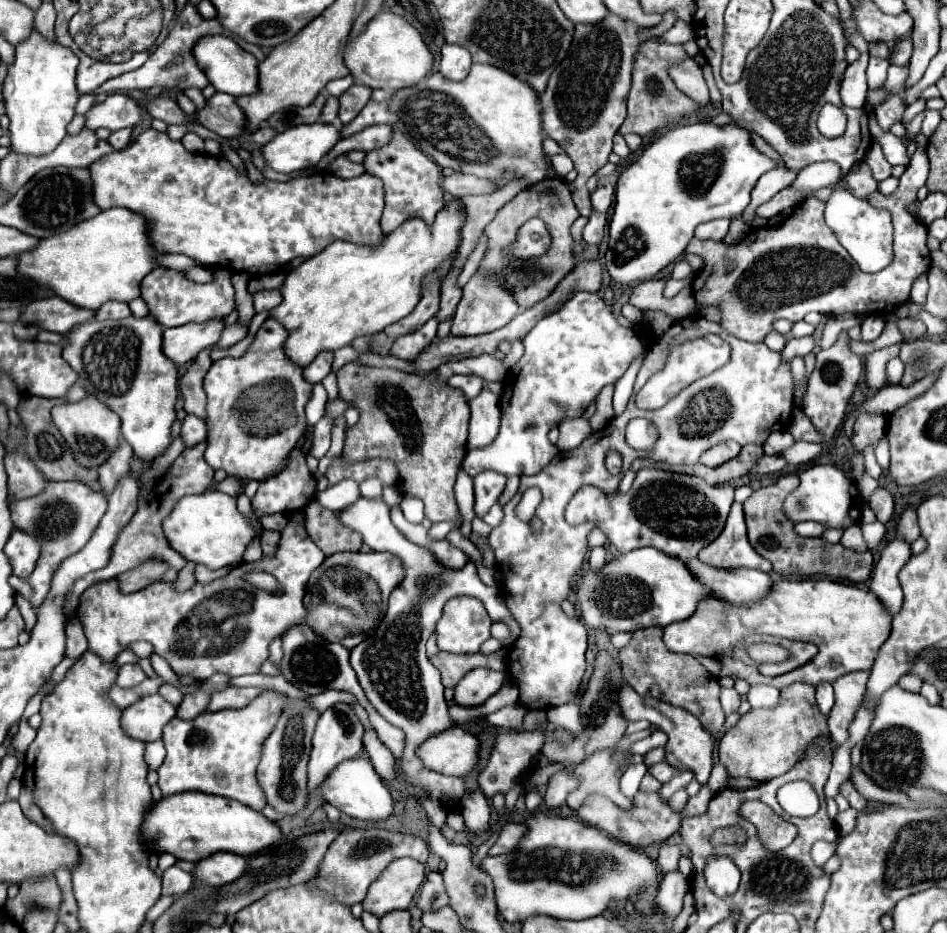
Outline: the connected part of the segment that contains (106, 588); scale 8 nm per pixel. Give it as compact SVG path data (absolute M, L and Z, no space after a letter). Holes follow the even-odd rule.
M290 520L280 534L276 554L264 556L258 562L246 562L210 584L196 582L184 592L176 590L174 582L158 580L138 592L122 594L116 578L86 588L80 596L78 618L86 632L88 650L104 662L112 662L130 642L146 640L154 646L154 654L162 656L178 676L192 676L198 682L216 672L228 676L260 672L262 662L268 658L270 642L292 624L306 622L302 606L306 582L312 570L326 558L300 522ZM250 570L270 572L278 580L280 592L266 592L244 582L240 576ZM196 592L202 594L196 596Z

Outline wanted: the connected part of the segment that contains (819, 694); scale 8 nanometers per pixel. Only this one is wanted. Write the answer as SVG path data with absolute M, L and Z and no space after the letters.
M822 682L816 686L816 700L818 700L818 708L824 716L828 716L832 704L834 704L834 692L832 686L828 682Z

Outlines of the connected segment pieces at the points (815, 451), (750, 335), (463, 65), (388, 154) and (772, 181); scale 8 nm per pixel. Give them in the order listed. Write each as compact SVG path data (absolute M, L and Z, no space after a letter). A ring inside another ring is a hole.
M794 442L790 448L780 452L778 456L784 458L790 466L800 466L816 458L822 450L822 444L812 444L812 442Z
M926 146L918 148L910 166L900 176L898 196L882 196L880 192L870 196L870 204L886 208L890 212L893 232L893 253L896 260L876 272L860 272L852 258L846 258L844 248L824 222L824 202L816 198L804 200L796 206L794 214L776 228L756 228L738 246L726 246L722 242L692 238L686 252L692 252L704 260L704 266L694 278L694 298L704 306L718 306L720 326L748 342L762 342L774 332L774 320L786 318L790 322L802 320L808 312L820 312L838 316L846 312L858 314L890 314L894 306L904 304L910 298L910 286L914 278L930 268L930 254L926 248L926 228L920 220L906 212L908 202L916 200L916 192L924 186L928 176ZM734 262L734 272L726 274L726 264Z
M444 44L442 46L442 62L440 62L440 74L448 80L460 82L468 76L472 66L470 52L456 44Z
M392 126L392 138L388 144L366 152L364 170L372 176L382 178L384 192L386 192L386 208L380 220L384 232L392 232L402 222L410 218L422 218L426 224L434 222L434 216L444 206L442 190L440 190L440 168L438 164L428 158L422 150L418 150L402 132L400 128Z
M774 168L770 172L766 172L754 186L752 190L752 202L748 206L744 213L743 222L751 227L752 218L755 216L756 206L762 204L762 202L768 202L776 192L784 190L786 186L790 186L794 180L796 180L798 172L790 170L790 168Z

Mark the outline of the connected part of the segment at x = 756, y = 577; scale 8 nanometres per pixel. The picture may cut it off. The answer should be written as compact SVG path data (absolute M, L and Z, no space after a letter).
M698 558L684 560L684 564L702 586L710 588L716 598L724 598L732 604L754 604L764 598L772 586L772 578L766 572L750 568L710 568Z

